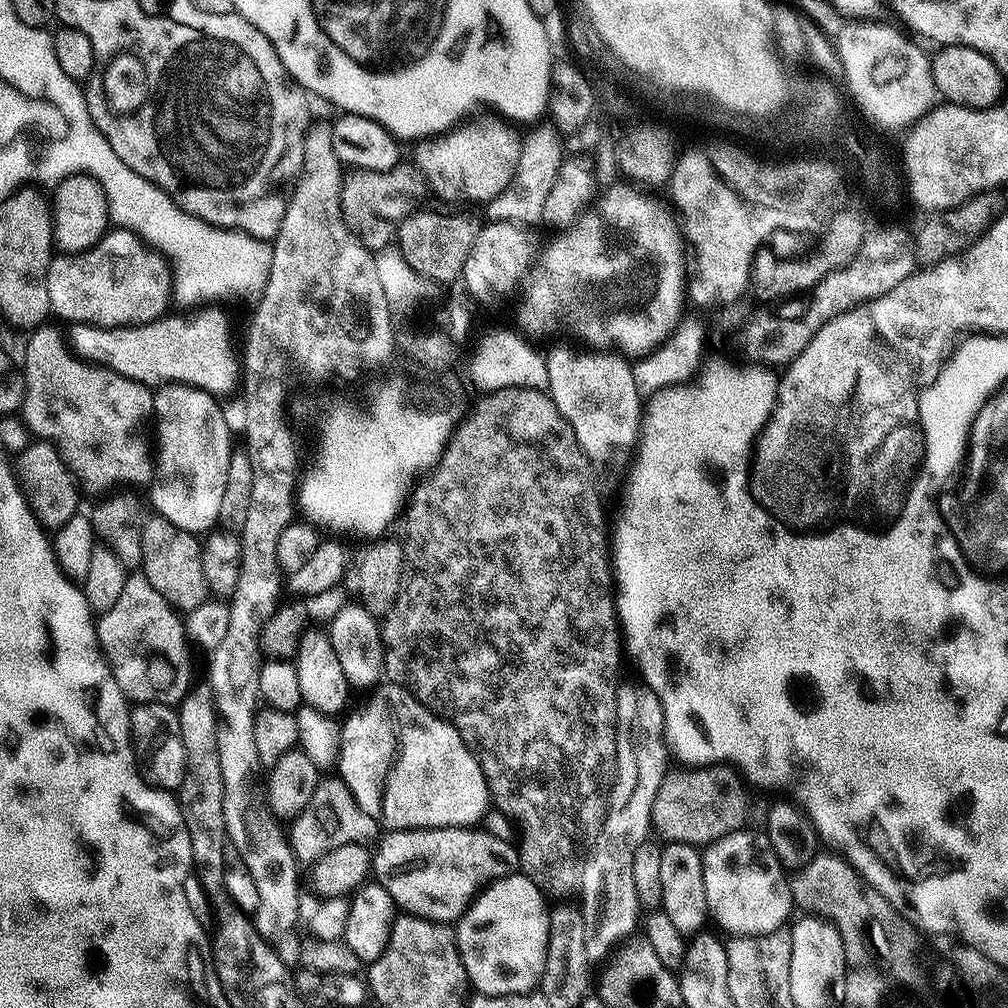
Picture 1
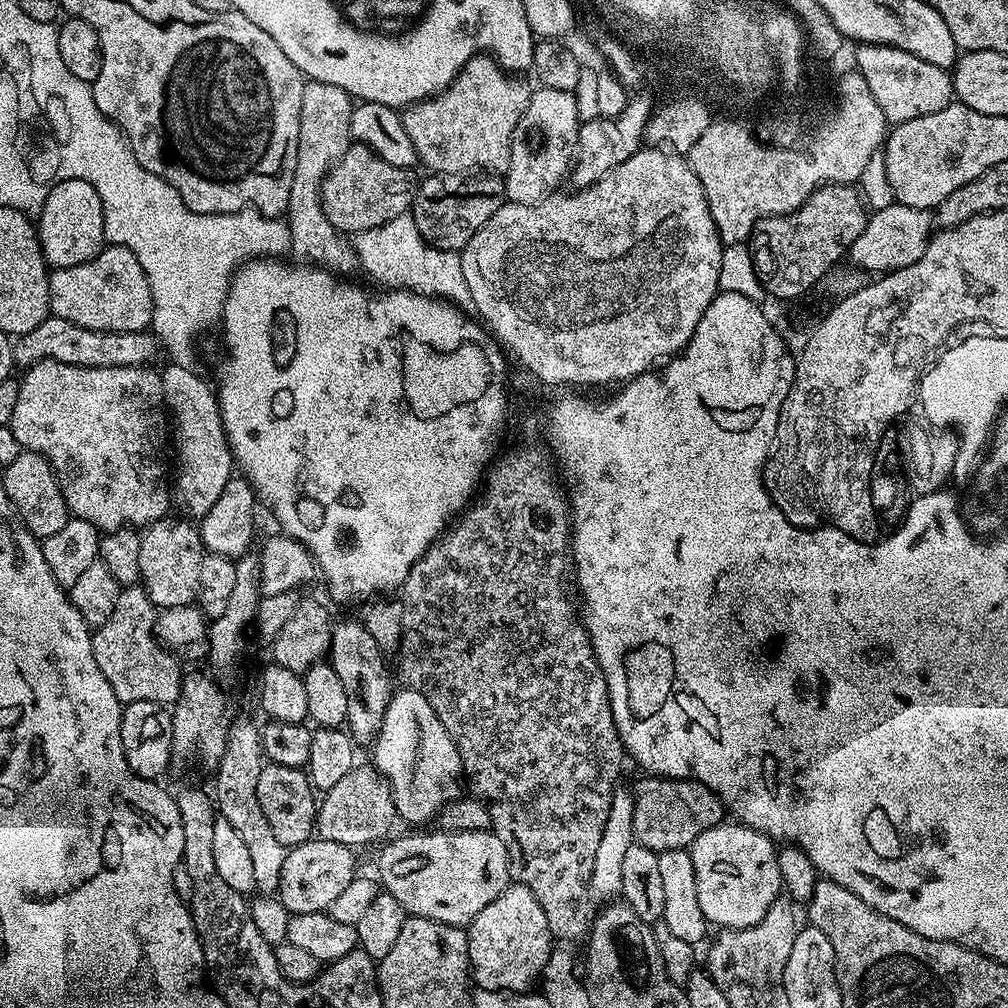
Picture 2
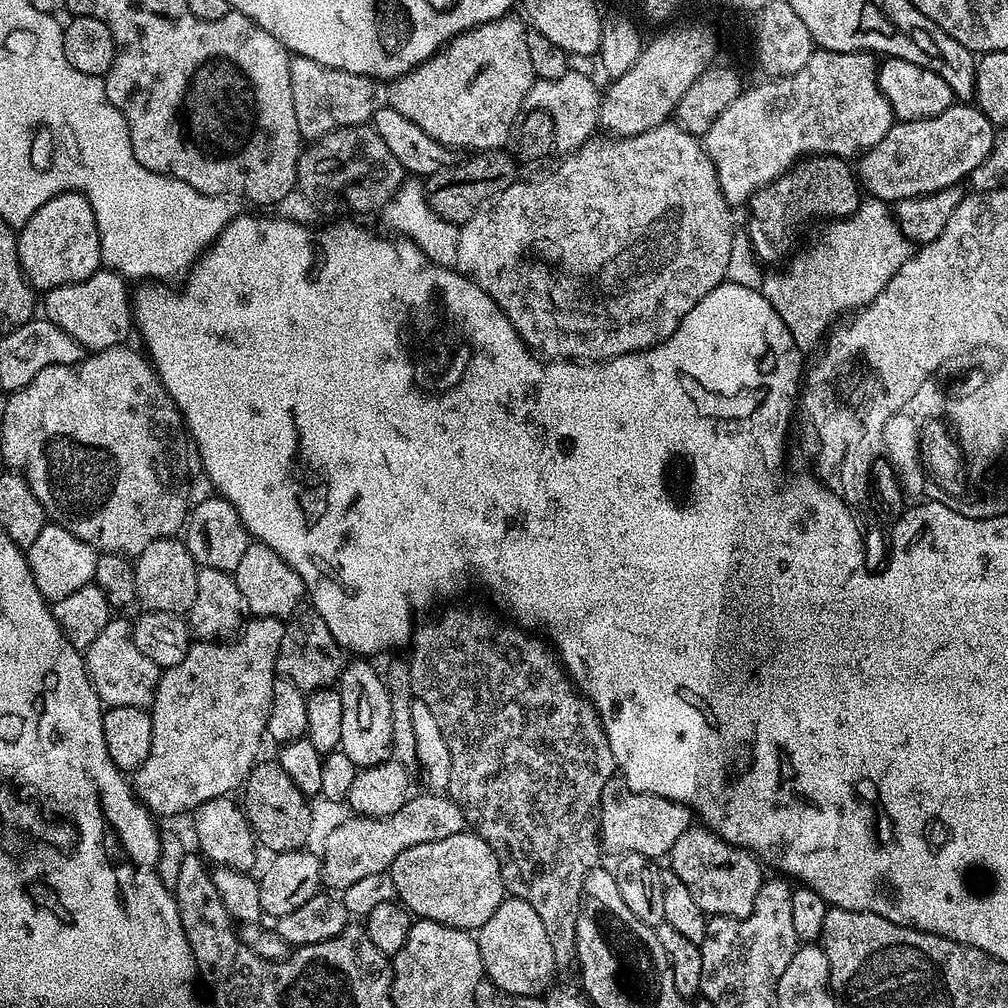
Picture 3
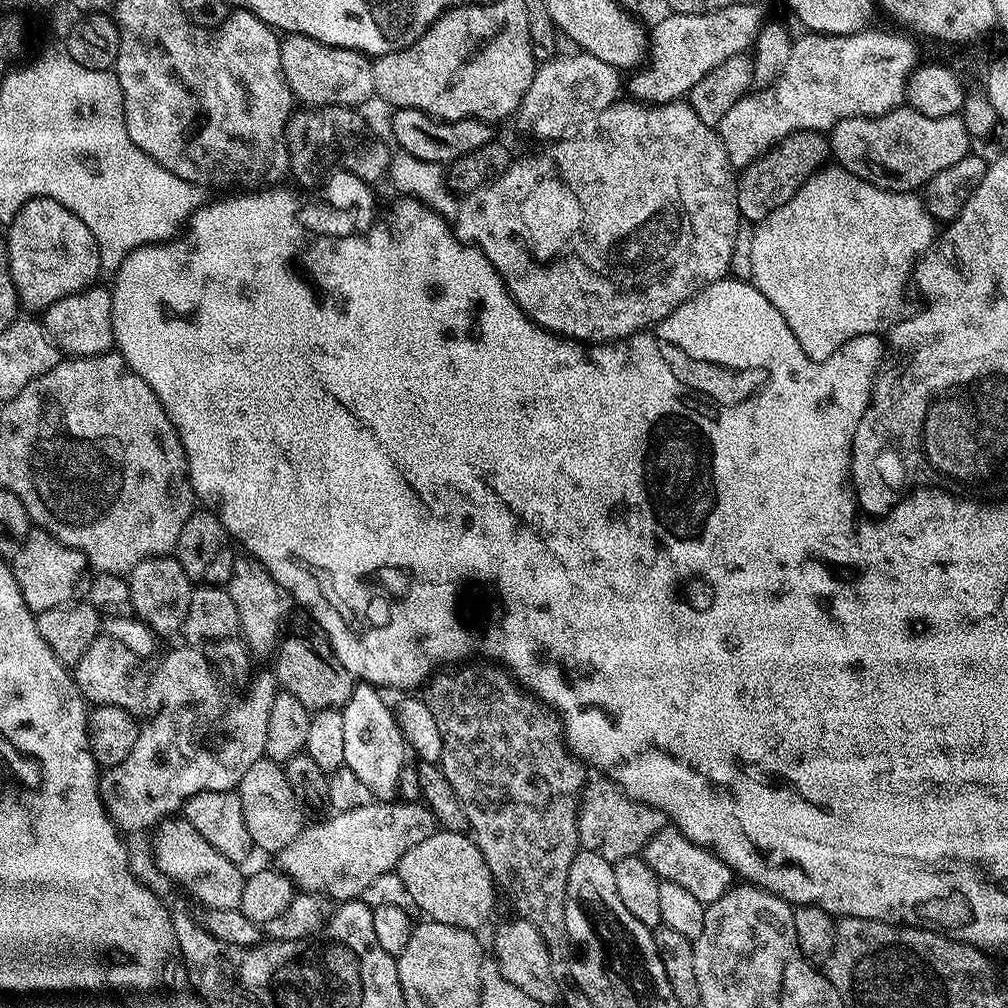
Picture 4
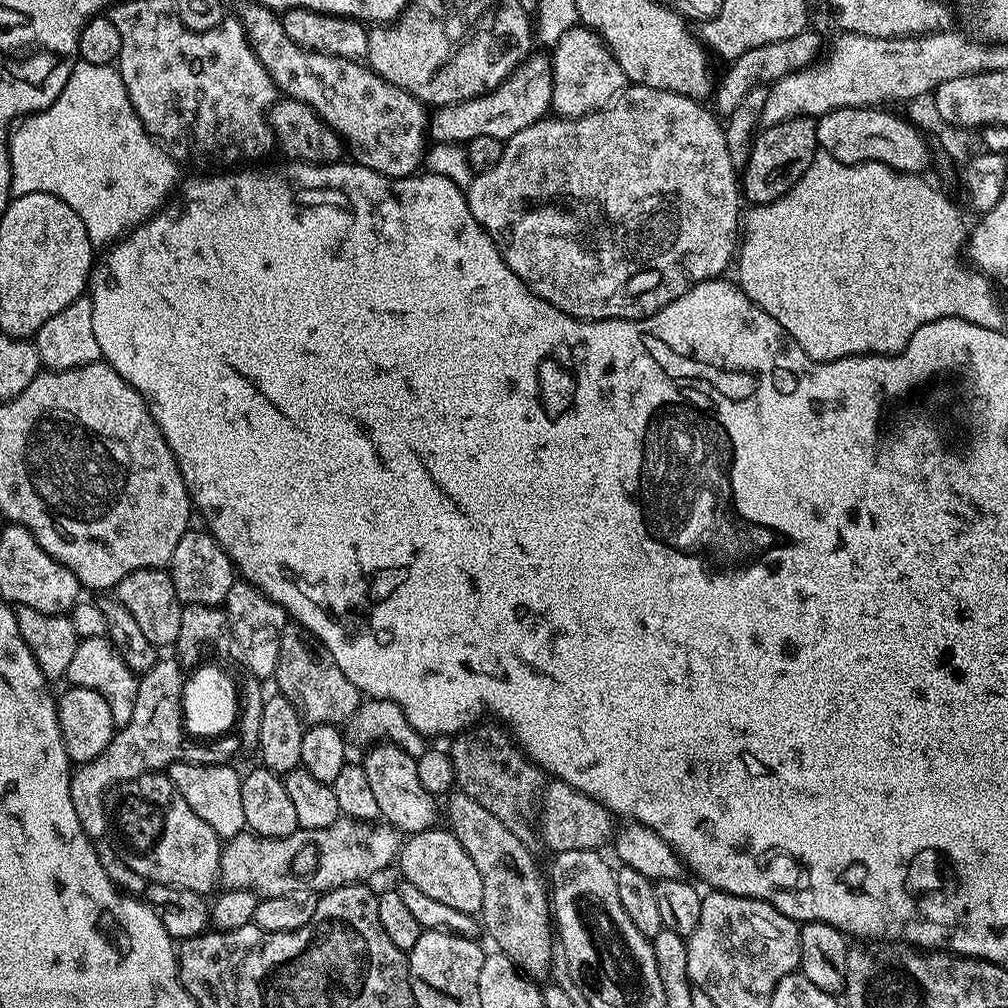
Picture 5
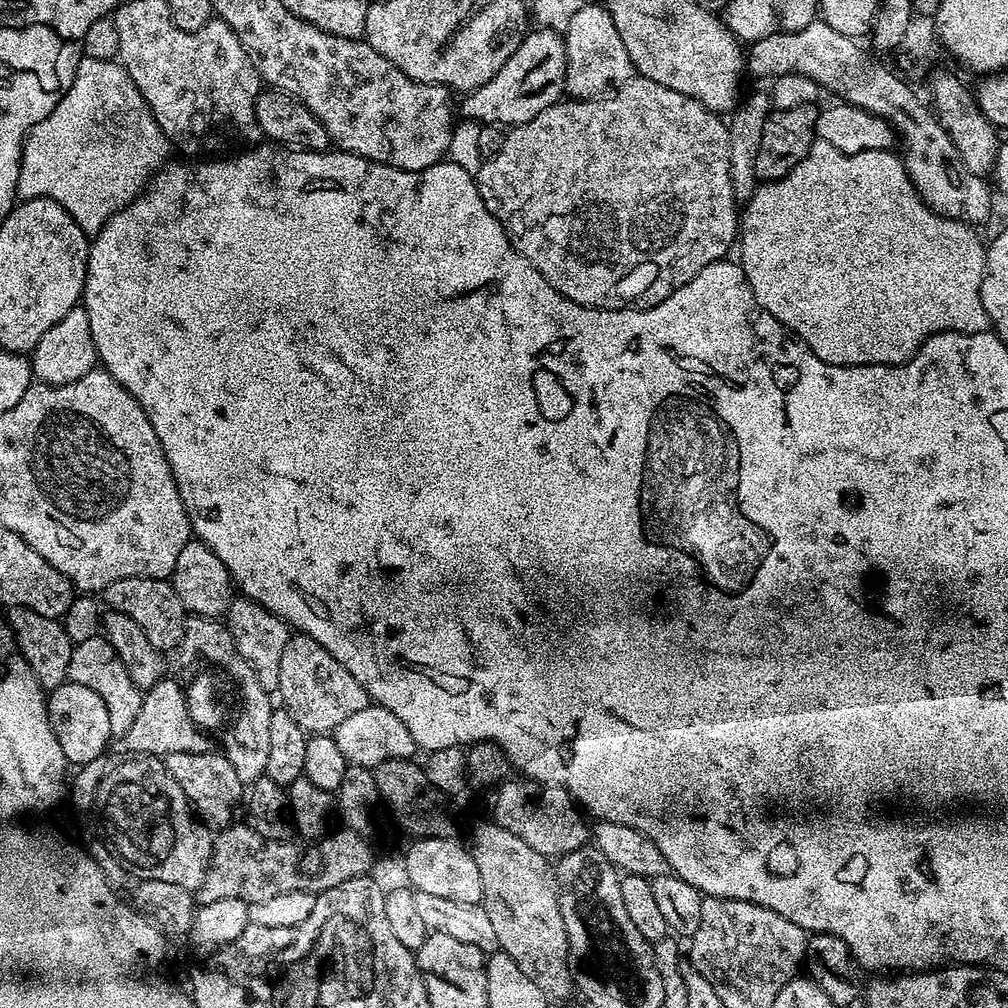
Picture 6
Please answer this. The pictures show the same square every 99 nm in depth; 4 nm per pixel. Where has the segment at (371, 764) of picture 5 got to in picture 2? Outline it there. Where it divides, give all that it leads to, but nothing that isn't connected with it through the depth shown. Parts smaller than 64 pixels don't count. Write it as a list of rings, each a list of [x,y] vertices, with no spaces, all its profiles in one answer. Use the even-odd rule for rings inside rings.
[[[337,623],[333,627],[330,663],[338,678],[342,678],[342,687],[346,690],[347,731],[360,746],[371,745],[377,739],[386,706],[394,695],[394,688],[388,685],[388,668],[384,660],[385,653],[381,652],[378,642],[368,633],[363,623]]]

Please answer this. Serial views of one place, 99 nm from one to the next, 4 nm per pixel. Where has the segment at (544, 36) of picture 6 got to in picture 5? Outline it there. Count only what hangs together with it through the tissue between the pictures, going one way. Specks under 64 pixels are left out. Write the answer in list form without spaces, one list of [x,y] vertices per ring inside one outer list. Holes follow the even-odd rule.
[[[529,55],[524,63],[519,64],[515,71],[511,73],[499,84],[493,92],[488,92],[478,98],[470,98],[466,102],[457,104],[442,104],[435,109],[436,112],[427,117],[426,132],[435,143],[448,143],[461,146],[468,145],[474,138],[485,136],[486,138],[498,138],[499,140],[508,141],[511,136],[518,134],[518,130],[526,130],[534,122],[545,119],[549,115],[552,107],[552,61],[547,55],[536,56]]]

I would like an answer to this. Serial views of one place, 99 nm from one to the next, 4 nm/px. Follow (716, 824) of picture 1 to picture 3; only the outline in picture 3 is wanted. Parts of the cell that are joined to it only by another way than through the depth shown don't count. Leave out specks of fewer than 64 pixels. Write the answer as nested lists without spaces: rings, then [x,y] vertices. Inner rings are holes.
[[[610,782],[602,790],[598,801],[598,840],[602,848],[611,854],[633,852],[653,858],[667,857],[674,842],[682,838],[686,829],[693,827],[692,809],[661,796],[627,792],[620,788],[615,788],[615,783]]]

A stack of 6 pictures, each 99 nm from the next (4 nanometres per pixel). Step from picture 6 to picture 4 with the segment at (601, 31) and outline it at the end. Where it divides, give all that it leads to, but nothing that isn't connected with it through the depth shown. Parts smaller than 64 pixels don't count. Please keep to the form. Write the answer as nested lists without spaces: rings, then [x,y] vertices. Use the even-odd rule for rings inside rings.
[[[576,50],[573,56],[557,55],[537,67],[514,121],[534,139],[555,142],[617,103],[620,88],[622,92],[620,76],[618,69],[602,62],[602,58],[594,58],[589,52]]]

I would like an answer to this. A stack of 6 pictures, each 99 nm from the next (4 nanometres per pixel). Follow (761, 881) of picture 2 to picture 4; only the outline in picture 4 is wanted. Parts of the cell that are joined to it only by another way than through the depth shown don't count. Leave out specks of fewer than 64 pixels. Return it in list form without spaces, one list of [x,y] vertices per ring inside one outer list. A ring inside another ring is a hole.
[[[675,826],[658,829],[644,845],[642,855],[656,876],[690,890],[690,894],[694,894],[694,898],[698,898],[698,902],[705,906],[722,898],[722,894],[726,894],[733,887],[734,873],[726,866],[726,862],[719,860],[708,848],[690,842],[690,838],[683,836]]]

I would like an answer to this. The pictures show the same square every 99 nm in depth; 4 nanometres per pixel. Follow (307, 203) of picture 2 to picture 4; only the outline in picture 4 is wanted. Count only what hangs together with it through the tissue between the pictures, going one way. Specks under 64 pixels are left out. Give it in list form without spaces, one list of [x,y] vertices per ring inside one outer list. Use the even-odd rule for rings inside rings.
[[[288,34],[281,39],[282,74],[293,97],[312,110],[356,108],[374,96],[372,60],[352,48],[332,48],[309,36]]]

